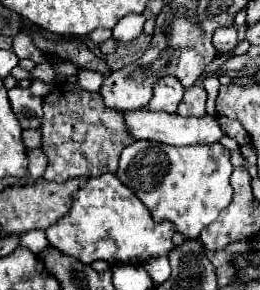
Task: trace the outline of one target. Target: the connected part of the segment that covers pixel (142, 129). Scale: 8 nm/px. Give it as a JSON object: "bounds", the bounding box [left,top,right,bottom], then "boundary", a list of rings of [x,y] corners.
{"bounds":[125,110,223,146],"boundary":[[[129,110],[129,112],[125,112],[125,126],[127,126],[127,132],[135,140],[155,140],[155,142],[173,144],[173,146],[213,144],[213,142],[219,142],[219,138],[223,136],[223,130],[221,130],[217,118],[211,118],[211,116],[203,116],[203,118],[183,118],[179,114],[167,114],[167,112]]]}

